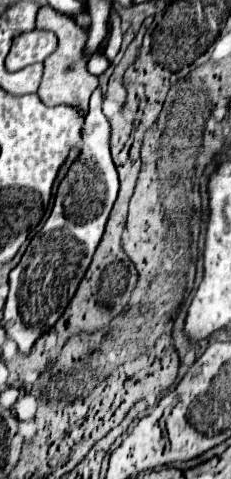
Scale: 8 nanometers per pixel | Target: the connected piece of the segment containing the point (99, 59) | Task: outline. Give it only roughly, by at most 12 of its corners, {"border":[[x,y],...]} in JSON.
{"border":[[94,53],[86,69],[90,75],[102,75],[108,69],[104,55]]}

